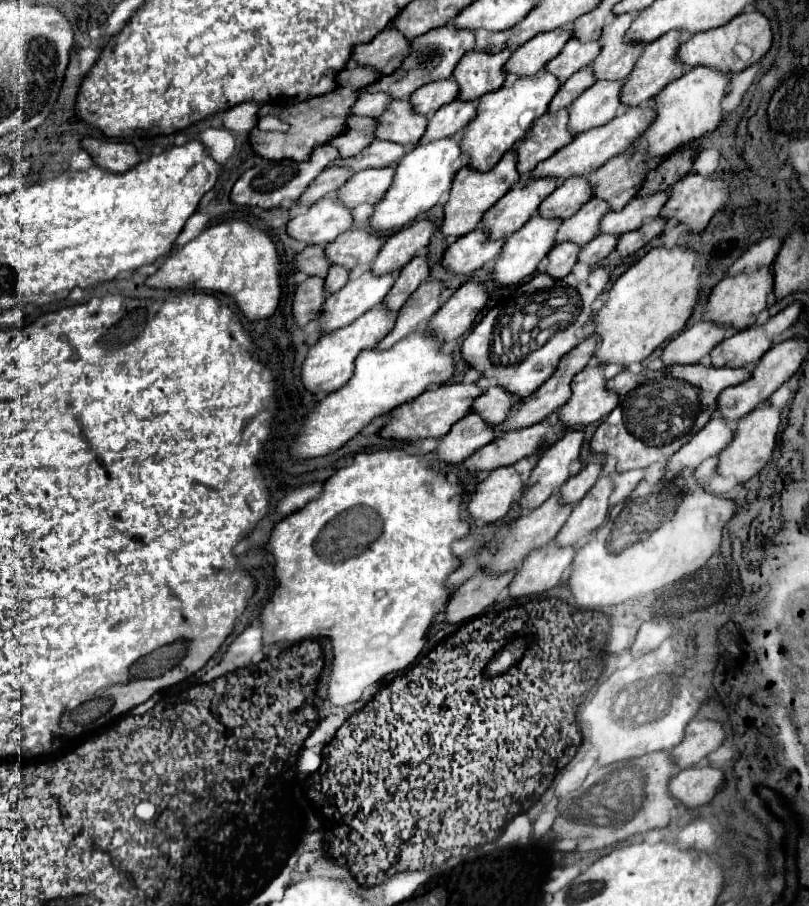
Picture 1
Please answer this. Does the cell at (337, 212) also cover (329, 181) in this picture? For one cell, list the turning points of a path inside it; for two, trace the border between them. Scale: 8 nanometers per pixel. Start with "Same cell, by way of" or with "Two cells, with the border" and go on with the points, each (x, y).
Two cells, with the border (306, 207), (314, 204), (314, 202), (317, 202), (318, 200), (321, 200), (323, 197), (335, 197)

